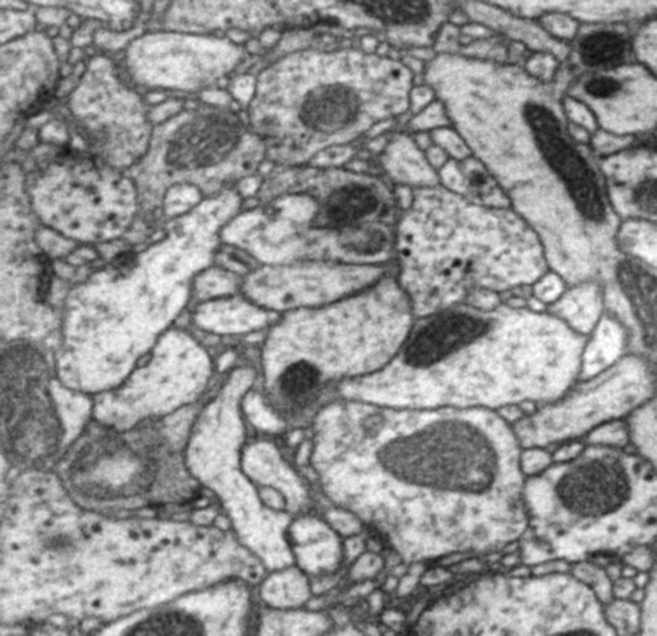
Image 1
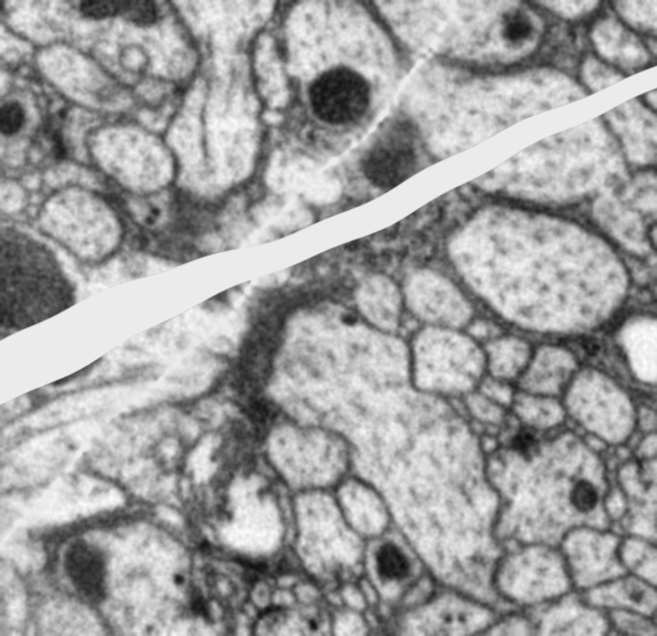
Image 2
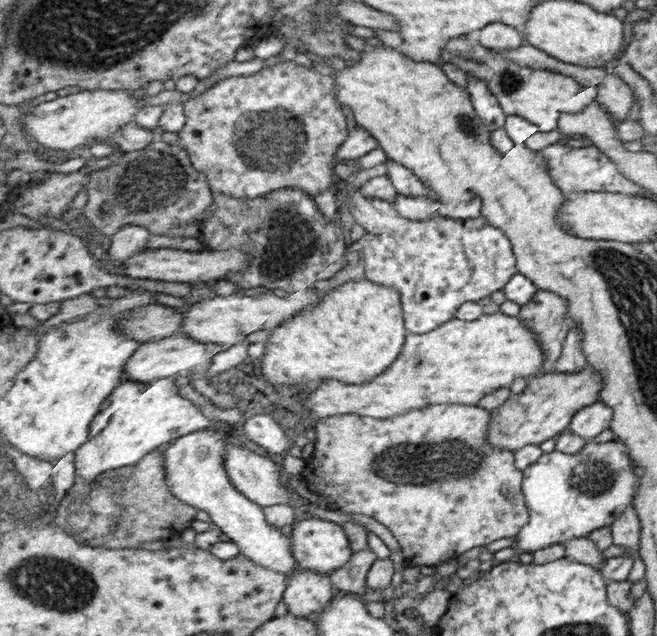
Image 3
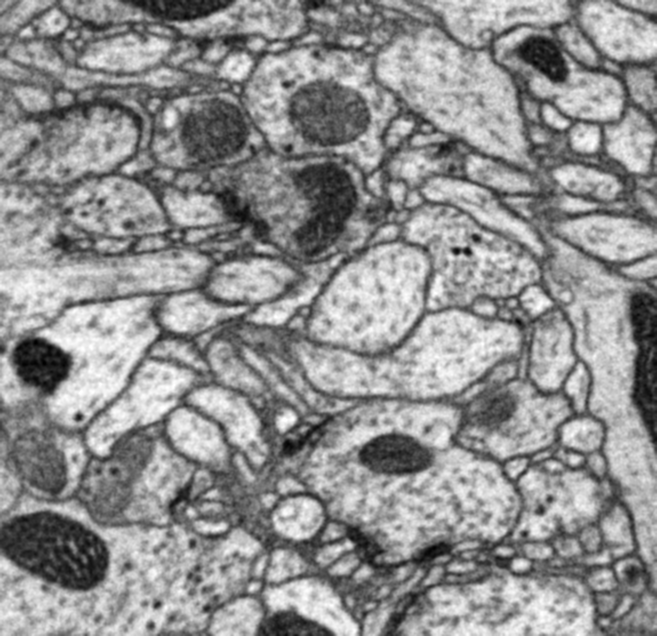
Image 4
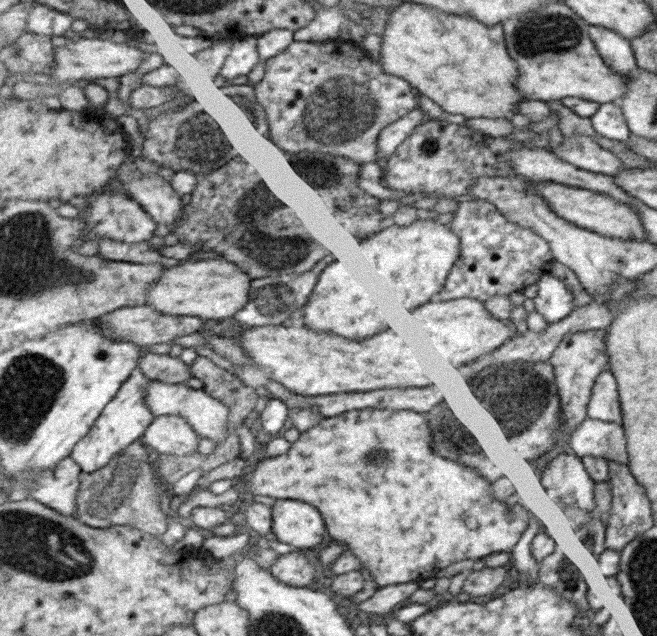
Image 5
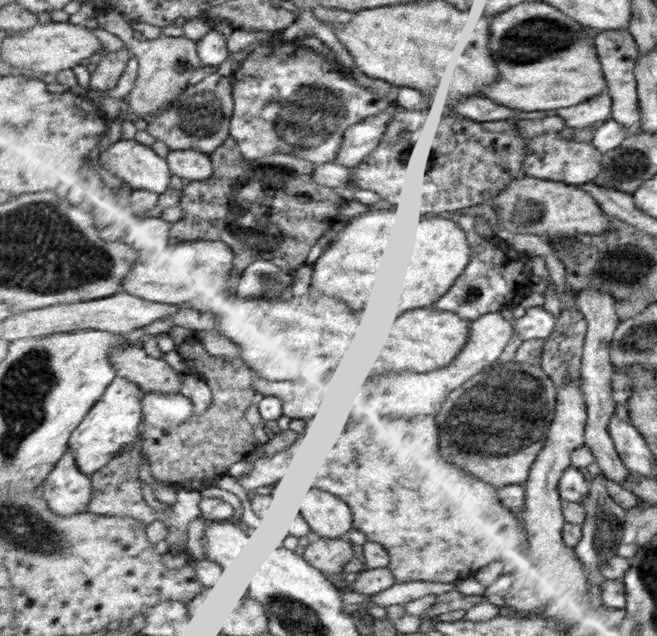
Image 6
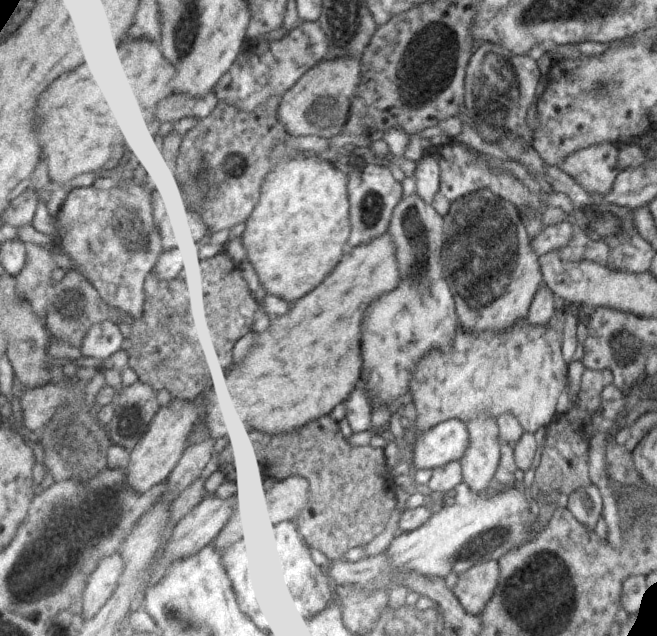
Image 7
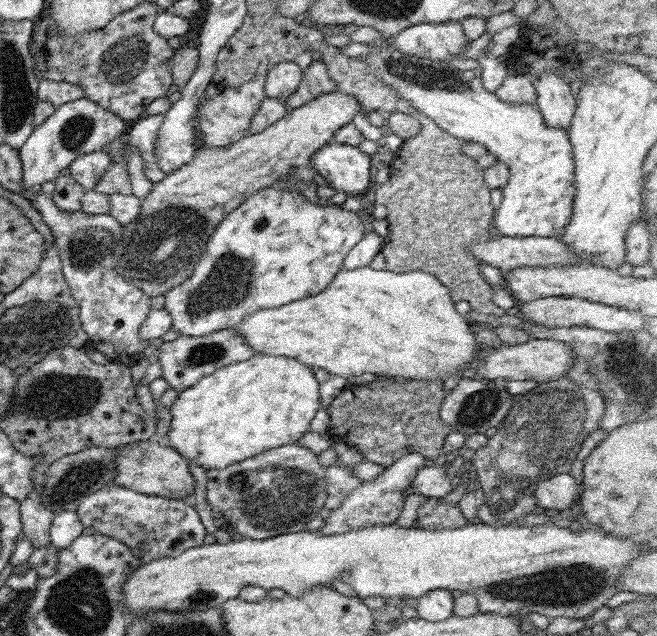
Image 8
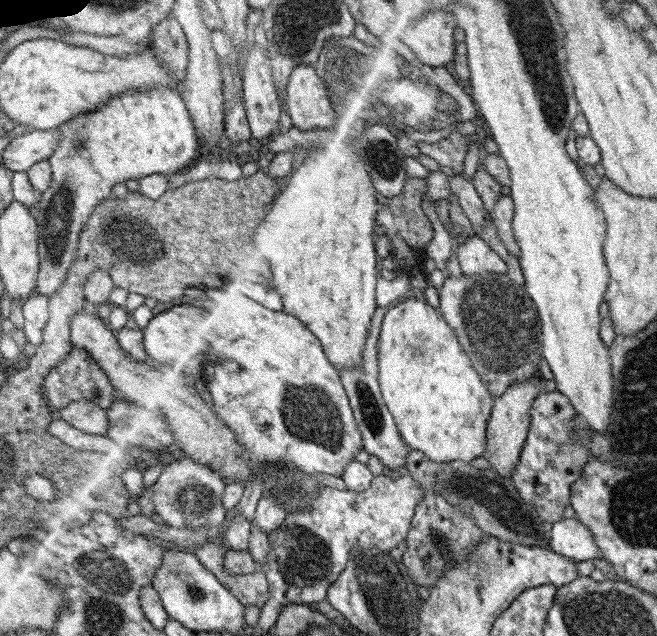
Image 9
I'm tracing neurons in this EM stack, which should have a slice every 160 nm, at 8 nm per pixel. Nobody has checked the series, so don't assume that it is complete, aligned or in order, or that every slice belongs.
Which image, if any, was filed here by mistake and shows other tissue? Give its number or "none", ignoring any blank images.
2

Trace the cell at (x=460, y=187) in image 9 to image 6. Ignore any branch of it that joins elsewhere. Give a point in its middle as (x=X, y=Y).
(x=187, y=166)

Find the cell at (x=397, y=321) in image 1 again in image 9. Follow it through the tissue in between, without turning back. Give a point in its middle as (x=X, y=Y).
(x=438, y=405)

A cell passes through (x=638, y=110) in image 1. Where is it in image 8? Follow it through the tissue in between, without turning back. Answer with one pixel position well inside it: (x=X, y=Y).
(x=488, y=562)

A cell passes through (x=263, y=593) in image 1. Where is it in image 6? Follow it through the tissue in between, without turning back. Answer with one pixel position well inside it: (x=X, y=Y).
(x=330, y=555)

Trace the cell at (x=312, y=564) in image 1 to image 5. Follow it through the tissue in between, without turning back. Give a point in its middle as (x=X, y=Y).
(x=297, y=524)

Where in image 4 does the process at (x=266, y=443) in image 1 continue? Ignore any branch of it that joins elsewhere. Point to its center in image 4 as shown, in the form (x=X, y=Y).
(x=245, y=428)

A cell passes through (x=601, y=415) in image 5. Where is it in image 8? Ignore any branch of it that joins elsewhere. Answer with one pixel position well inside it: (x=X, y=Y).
(x=78, y=125)

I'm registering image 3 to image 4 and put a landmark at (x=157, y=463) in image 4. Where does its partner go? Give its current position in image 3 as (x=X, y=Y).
(x=149, y=494)

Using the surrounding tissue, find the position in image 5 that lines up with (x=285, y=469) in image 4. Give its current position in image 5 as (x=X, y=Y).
(x=274, y=480)

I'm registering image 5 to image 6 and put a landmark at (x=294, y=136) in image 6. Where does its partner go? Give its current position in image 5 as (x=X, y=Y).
(x=321, y=137)

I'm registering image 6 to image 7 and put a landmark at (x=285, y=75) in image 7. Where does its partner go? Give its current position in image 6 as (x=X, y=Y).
(x=536, y=161)

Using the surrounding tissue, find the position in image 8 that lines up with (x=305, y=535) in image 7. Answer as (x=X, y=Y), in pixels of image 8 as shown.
(x=492, y=203)

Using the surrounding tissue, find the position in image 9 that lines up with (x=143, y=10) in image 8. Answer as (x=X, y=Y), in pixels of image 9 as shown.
(x=57, y=558)

